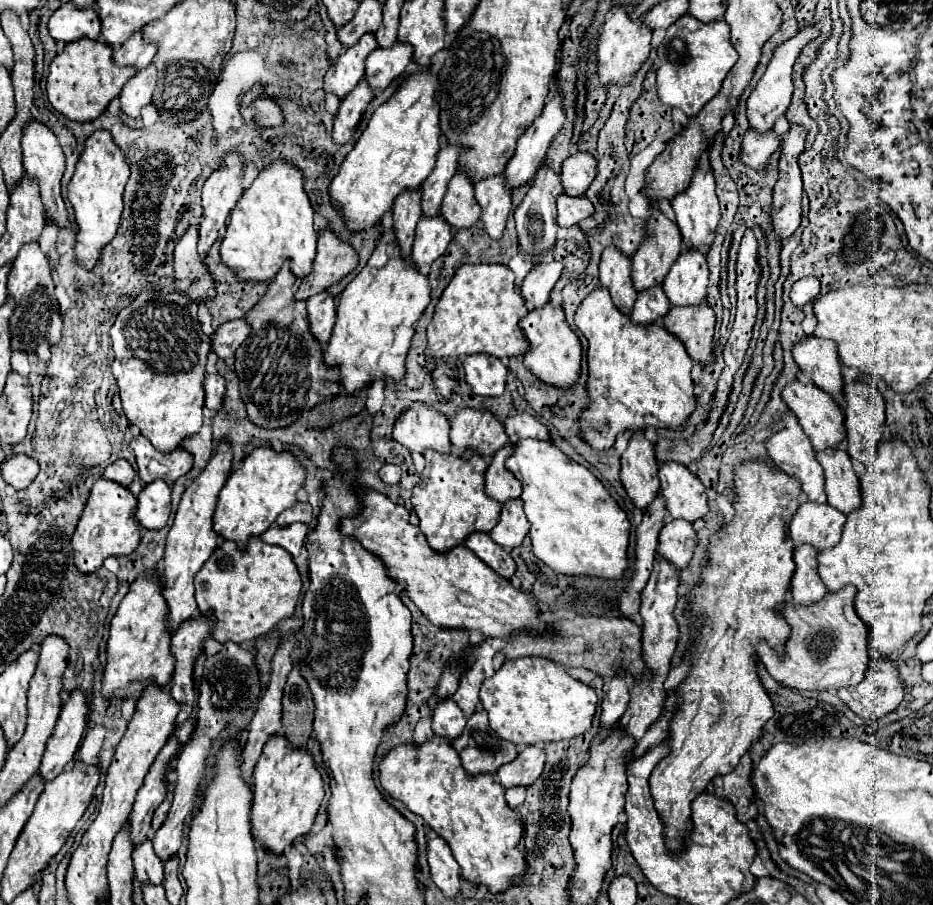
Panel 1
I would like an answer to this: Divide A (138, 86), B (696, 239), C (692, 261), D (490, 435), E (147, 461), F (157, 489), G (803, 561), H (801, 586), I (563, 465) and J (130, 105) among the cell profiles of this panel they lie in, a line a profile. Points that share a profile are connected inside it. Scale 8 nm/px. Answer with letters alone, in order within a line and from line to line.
A J
B
C
D
E
F
G H
I

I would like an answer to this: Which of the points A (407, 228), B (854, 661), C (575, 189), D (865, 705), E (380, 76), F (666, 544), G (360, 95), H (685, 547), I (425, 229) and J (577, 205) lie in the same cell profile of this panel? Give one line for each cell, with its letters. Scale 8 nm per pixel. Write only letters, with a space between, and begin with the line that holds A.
A
B
C
D
E
F H
G
I
J

